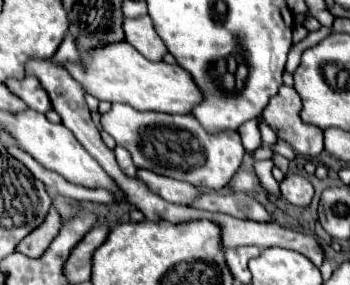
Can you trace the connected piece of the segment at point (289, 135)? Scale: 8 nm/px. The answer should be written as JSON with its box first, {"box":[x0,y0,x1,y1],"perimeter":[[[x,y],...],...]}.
{"box":[263,87,323,157],"perimeter":[[[281,87],[263,109],[263,119],[273,127],[279,139],[289,143],[297,153],[317,157],[323,151],[323,129],[303,123],[299,113],[301,97],[297,91],[293,87]]]}

